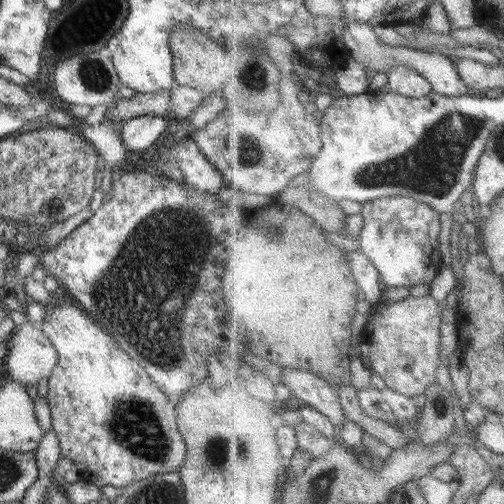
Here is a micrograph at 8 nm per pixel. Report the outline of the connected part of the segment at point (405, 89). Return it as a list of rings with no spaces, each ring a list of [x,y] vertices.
[[[408,65],[397,66],[389,73],[391,84],[389,89],[417,99],[424,98],[435,91],[432,82],[415,68]]]

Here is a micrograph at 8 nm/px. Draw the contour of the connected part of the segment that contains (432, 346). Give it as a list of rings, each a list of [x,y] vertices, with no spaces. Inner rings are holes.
[[[431,294],[414,297],[409,296],[407,299],[403,299],[401,301],[396,301],[392,304],[378,304],[372,307],[372,311],[370,312],[369,322],[364,328],[364,332],[360,338],[360,347],[362,353],[362,359],[364,364],[368,369],[372,371],[372,373],[378,373],[380,377],[382,377],[387,382],[387,387],[390,389],[396,390],[398,393],[404,394],[408,397],[416,397],[421,394],[425,394],[430,389],[430,386],[434,386],[436,382],[438,382],[438,368],[442,365],[442,308],[440,303],[438,303],[438,299],[434,298]]]

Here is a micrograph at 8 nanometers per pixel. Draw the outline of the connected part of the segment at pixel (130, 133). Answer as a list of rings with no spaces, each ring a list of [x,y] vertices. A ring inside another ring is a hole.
[[[156,115],[131,118],[122,126],[121,139],[129,151],[142,152],[166,136],[170,120]]]

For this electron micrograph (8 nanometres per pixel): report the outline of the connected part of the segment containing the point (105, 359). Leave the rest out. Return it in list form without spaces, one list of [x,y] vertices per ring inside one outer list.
[[[58,298],[55,304],[46,305],[46,314],[48,315],[41,325],[43,334],[48,338],[58,354],[58,363],[52,370],[52,375],[48,378],[48,396],[46,397],[51,410],[51,423],[54,432],[58,437],[61,450],[61,457],[74,461],[81,471],[82,480],[87,483],[97,484],[99,487],[115,486],[116,488],[125,487],[135,480],[144,480],[147,476],[165,472],[178,472],[184,464],[187,456],[186,443],[183,436],[180,436],[177,425],[176,405],[170,401],[168,396],[150,379],[145,370],[138,366],[126,352],[114,341],[114,338],[108,334],[102,327],[96,326],[93,318],[86,314],[86,311],[80,307],[76,301]]]

